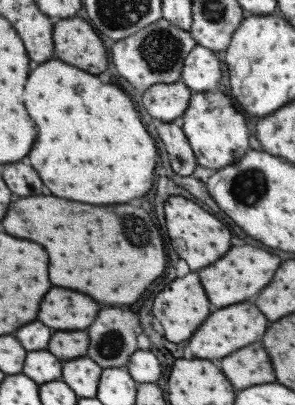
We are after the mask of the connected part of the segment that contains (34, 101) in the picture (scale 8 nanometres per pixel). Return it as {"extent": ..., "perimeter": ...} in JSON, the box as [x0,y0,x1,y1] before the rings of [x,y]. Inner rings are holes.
{"extent":[24,60,156,204],"perimeter":[[[48,60],[38,64],[38,68],[28,74],[24,92],[32,114],[30,120],[34,124],[34,142],[26,160],[36,170],[42,184],[52,192],[52,196],[84,204],[124,204],[132,198],[144,196],[150,190],[156,148],[144,130],[130,98],[122,90],[102,84],[96,76],[90,76],[70,64]]]}

